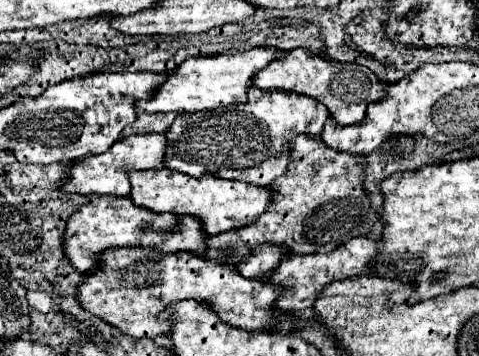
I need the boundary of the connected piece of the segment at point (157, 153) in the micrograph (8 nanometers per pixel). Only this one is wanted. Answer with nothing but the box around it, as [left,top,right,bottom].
[65,133,167,195]

